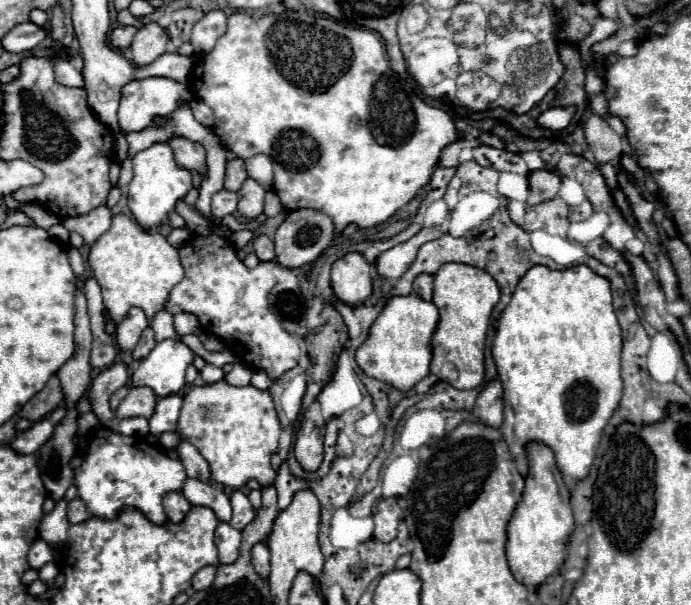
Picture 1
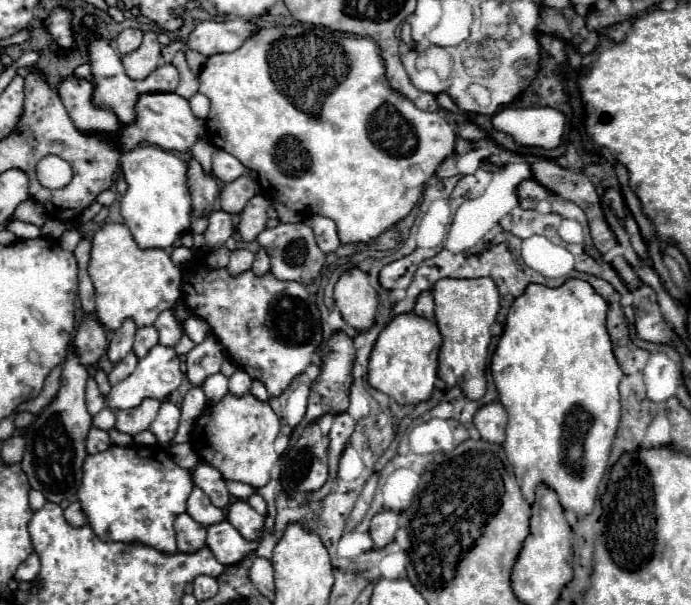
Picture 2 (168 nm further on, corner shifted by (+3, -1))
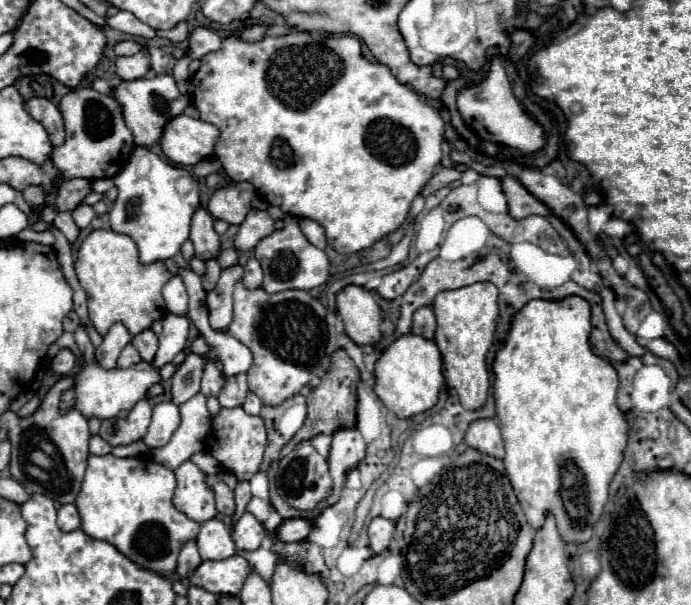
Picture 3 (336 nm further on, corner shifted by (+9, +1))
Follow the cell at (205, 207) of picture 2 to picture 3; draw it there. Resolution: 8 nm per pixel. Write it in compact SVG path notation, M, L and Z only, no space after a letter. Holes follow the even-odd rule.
M199 206L191 218L189 238L195 244L195 256L199 256L201 260L215 258L221 248L221 240L213 230L213 216L203 206Z

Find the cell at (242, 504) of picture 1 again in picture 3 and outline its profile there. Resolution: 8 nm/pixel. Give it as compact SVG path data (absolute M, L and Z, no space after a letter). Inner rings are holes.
M245 512L241 518L237 518L237 522L229 528L231 528L231 538L239 550L255 550L261 546L263 538L265 538L265 530L263 530L261 522L249 512Z

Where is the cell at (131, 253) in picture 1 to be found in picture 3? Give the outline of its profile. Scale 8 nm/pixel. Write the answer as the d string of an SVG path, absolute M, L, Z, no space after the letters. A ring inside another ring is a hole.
M101 228L93 230L81 242L75 270L79 284L87 292L89 318L101 336L105 336L115 322L125 324L127 330L135 336L149 328L153 320L161 320L167 314L161 288L173 278L173 274L163 262L141 264L137 256L137 246L127 234Z

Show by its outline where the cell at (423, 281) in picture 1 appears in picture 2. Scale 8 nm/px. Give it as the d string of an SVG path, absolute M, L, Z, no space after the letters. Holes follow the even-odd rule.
M423 292L423 294L417 298L415 314L417 314L417 316L423 316L423 318L427 318L427 320L433 320L433 308L435 308L433 294L431 294L431 292Z

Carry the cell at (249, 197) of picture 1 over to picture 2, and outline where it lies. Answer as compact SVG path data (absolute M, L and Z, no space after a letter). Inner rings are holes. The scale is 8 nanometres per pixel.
M255 196L249 200L245 210L241 212L241 222L237 226L243 242L253 242L261 230L265 230L267 224L267 210L271 206L271 200L265 196Z

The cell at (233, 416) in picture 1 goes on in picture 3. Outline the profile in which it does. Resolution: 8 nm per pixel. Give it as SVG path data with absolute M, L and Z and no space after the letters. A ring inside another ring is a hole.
M241 406L237 408L221 408L221 412L211 420L211 434L205 442L205 450L229 472L237 476L237 480L251 480L263 462L263 454L267 448L267 430L261 416L249 416Z

